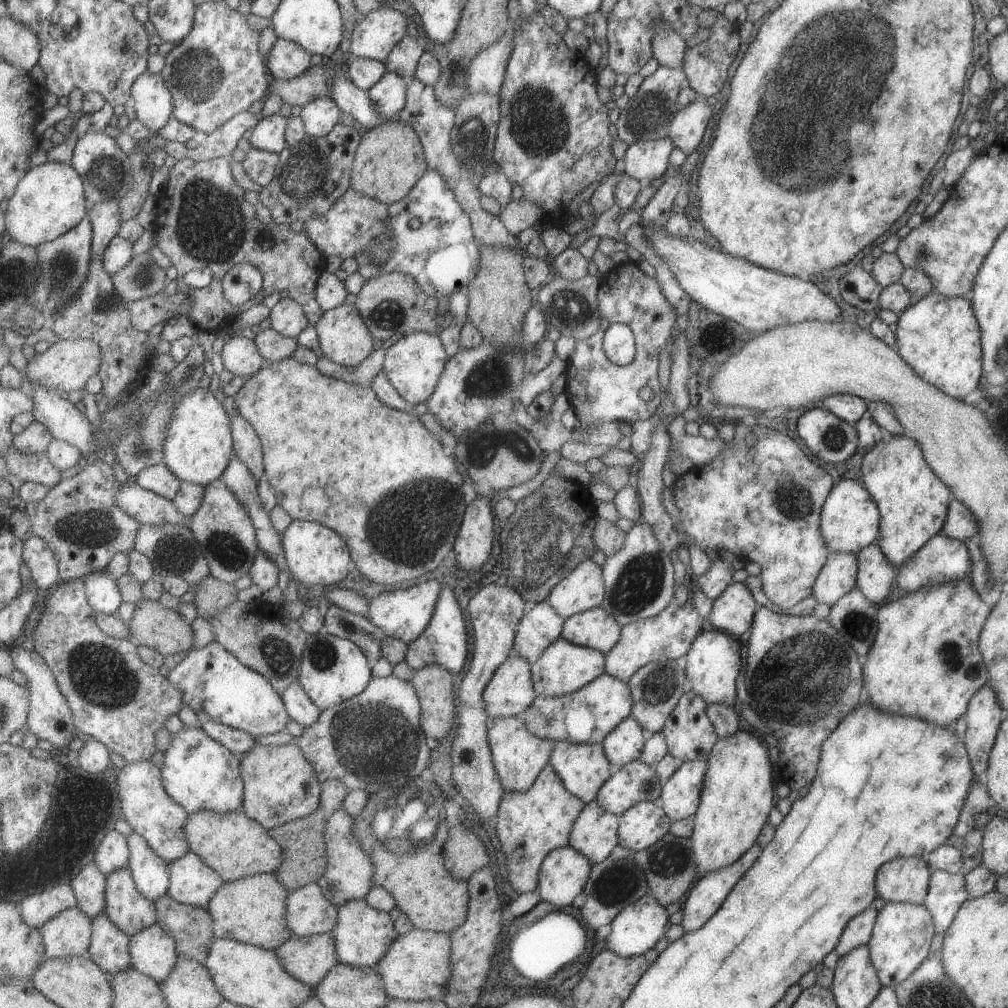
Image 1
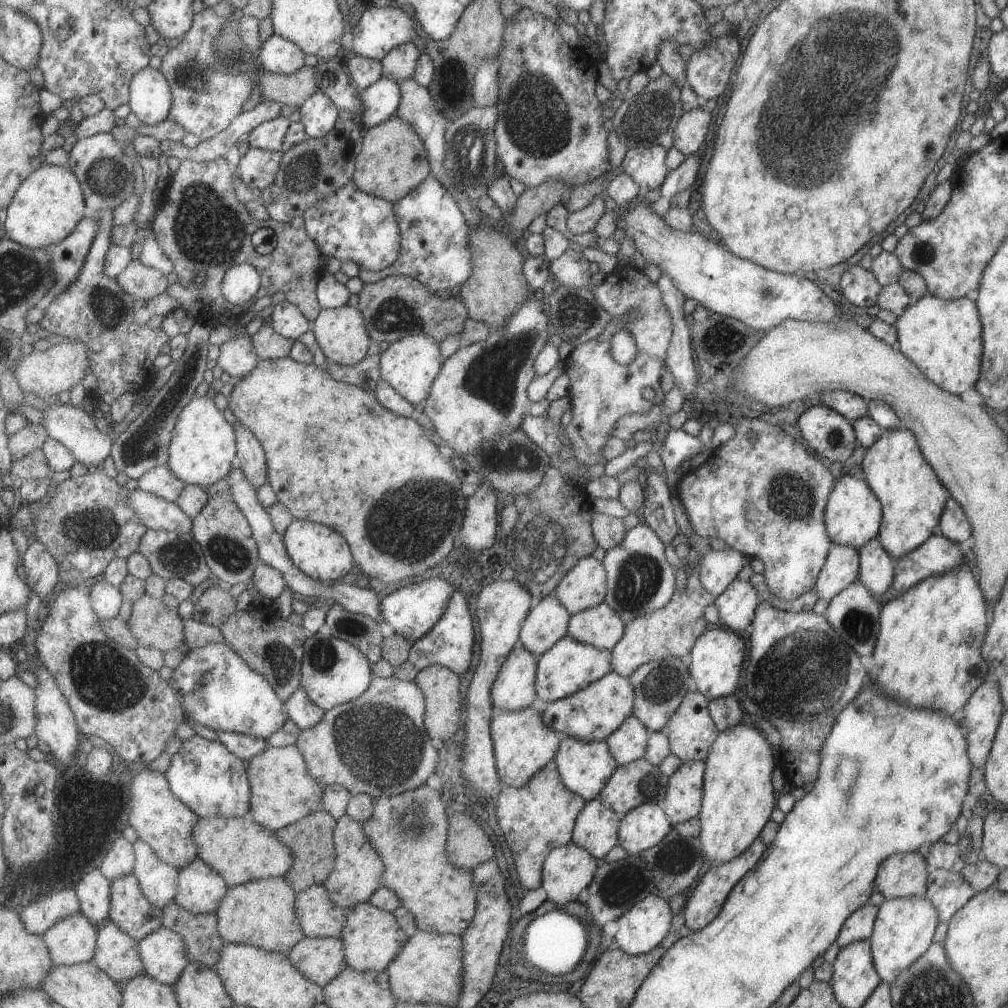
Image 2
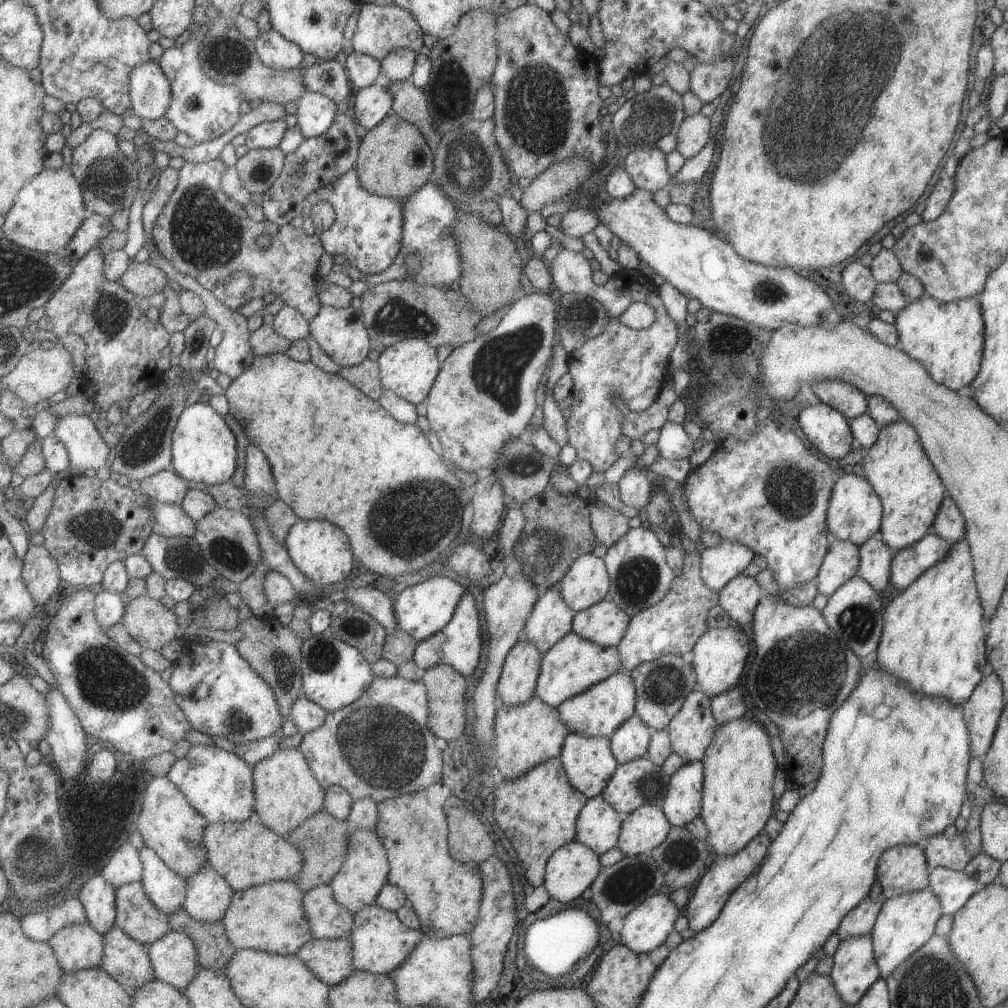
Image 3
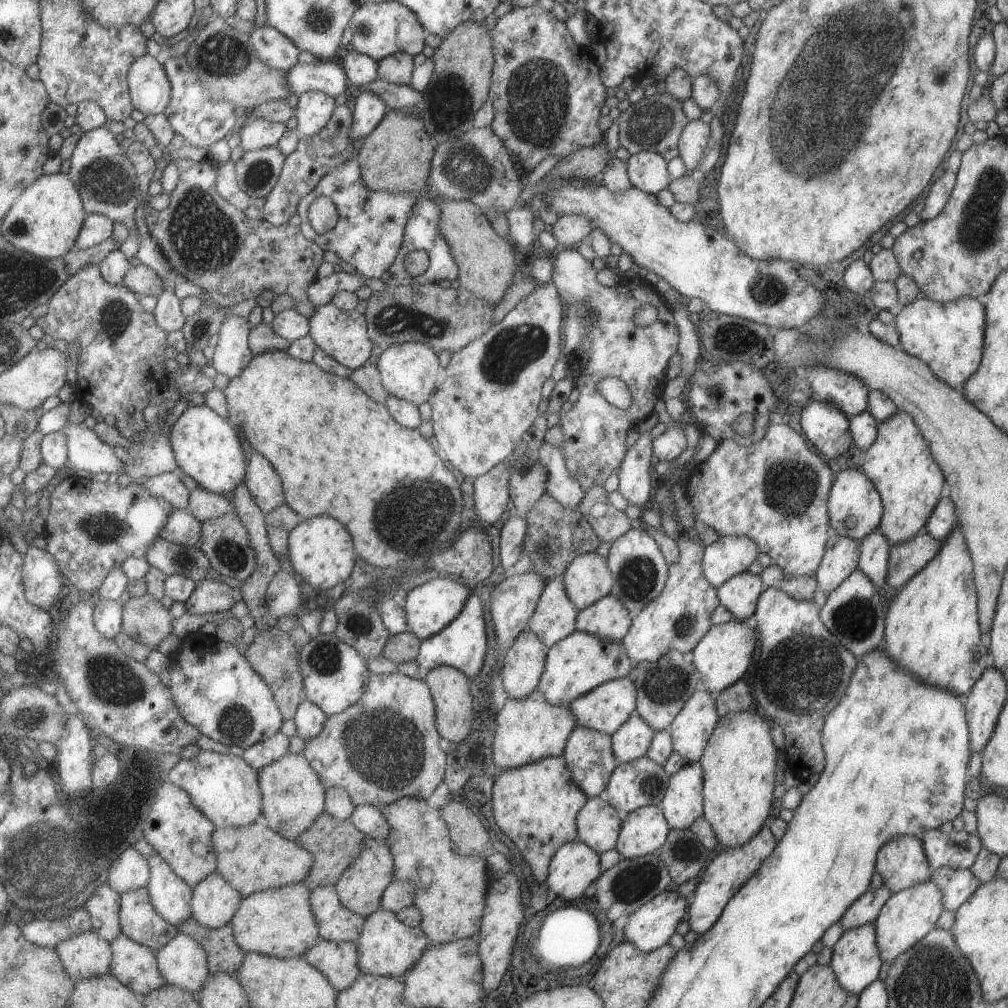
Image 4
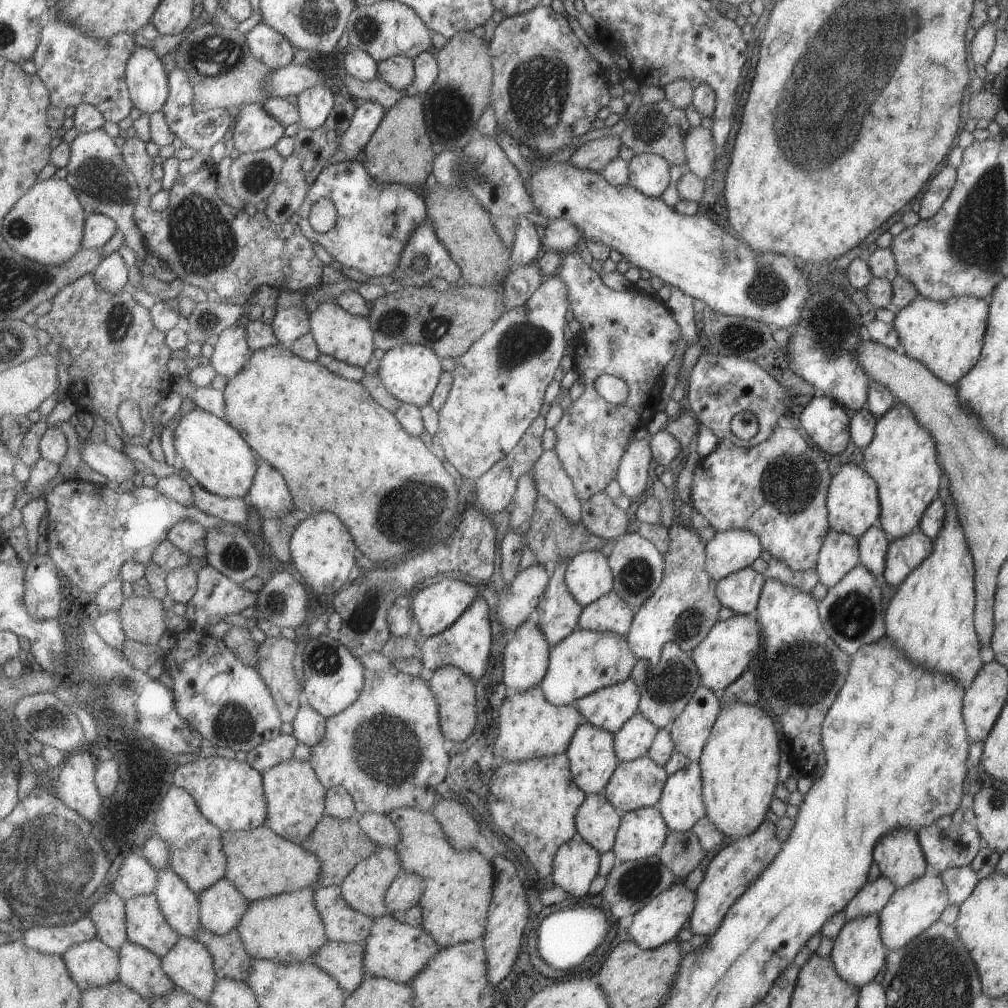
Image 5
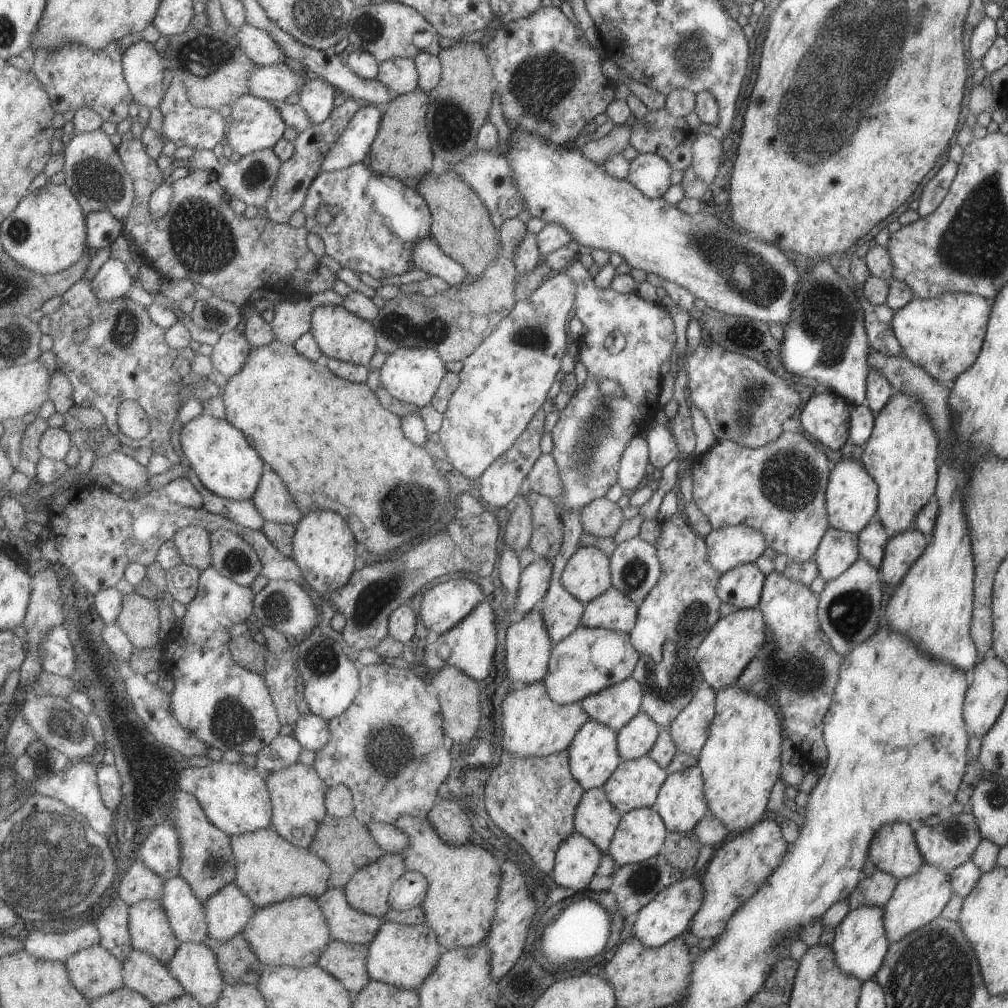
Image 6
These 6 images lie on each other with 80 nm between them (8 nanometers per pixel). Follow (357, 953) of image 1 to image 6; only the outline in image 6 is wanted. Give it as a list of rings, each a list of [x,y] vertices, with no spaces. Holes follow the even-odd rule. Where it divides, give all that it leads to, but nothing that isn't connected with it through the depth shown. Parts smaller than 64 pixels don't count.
[[[386,921],[377,938],[370,944],[368,971],[372,980],[419,991],[429,976],[435,972],[441,957],[446,952],[438,934],[429,924],[411,926]]]

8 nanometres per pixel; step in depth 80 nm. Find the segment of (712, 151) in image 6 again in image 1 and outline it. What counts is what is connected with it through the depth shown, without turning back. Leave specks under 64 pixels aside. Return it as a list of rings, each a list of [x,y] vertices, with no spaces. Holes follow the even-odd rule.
[[[690,103],[687,107],[676,110],[668,126],[668,137],[671,144],[687,156],[697,148],[703,138],[705,126],[713,110],[707,103]]]

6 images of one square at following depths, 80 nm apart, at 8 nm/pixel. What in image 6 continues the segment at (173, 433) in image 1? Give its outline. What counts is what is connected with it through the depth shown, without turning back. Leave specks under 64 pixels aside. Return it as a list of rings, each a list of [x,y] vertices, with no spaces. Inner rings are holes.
[[[203,412],[181,429],[181,445],[191,468],[197,471],[199,478],[211,492],[236,501],[252,499],[255,496],[264,475],[264,458],[248,436],[240,428],[233,426],[227,418],[219,419]]]

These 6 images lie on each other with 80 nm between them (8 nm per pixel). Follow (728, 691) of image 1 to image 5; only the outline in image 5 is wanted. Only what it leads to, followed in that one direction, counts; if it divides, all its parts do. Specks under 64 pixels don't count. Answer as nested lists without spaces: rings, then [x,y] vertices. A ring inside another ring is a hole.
[[[736,614],[713,624],[691,654],[700,674],[701,686],[711,689],[716,694],[721,694],[726,686],[729,686],[733,680],[737,680],[737,677],[751,666],[751,661],[759,652],[759,646],[761,646],[759,630],[760,626],[754,614]]]

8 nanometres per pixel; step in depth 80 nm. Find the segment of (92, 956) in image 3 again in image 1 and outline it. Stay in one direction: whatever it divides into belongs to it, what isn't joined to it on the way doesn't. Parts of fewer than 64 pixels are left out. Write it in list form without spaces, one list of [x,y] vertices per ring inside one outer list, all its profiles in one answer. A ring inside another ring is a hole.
[[[77,907],[63,911],[40,928],[49,959],[89,956],[92,946],[93,918]]]

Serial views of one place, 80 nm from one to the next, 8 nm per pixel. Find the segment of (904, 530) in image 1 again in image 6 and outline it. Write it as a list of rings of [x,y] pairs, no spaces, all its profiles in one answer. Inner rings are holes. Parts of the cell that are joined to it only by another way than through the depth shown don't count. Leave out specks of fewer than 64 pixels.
[[[892,393],[890,399],[879,412],[874,415],[874,425],[871,436],[861,446],[861,464],[874,478],[878,486],[877,510],[875,518],[894,533],[913,528],[916,514],[925,503],[932,499],[938,471],[938,454],[940,440],[936,430],[930,425],[920,400],[913,395]]]

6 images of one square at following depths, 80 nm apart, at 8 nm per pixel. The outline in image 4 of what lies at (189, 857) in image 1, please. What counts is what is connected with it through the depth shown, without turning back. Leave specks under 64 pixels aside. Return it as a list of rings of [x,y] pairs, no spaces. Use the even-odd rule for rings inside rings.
[[[219,872],[194,888],[193,918],[212,929],[232,924],[244,896]]]

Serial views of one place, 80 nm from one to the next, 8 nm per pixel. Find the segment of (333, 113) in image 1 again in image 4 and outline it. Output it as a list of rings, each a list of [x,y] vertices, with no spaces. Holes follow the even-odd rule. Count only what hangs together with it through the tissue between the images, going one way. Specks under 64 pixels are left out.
[[[309,91],[299,96],[296,109],[297,129],[303,136],[316,135],[328,126],[337,104],[323,91]]]

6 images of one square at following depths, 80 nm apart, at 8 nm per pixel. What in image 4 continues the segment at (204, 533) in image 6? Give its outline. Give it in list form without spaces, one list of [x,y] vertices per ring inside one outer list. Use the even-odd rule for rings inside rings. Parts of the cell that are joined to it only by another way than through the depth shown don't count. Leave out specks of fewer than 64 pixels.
[[[175,509],[169,517],[168,525],[160,536],[168,541],[188,547],[201,546],[203,522],[193,513]]]

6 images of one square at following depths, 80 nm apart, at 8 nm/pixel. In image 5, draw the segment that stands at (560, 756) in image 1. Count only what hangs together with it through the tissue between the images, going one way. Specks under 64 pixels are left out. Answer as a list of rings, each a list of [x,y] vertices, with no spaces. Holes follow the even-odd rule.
[[[581,723],[573,732],[564,752],[568,758],[568,767],[573,782],[586,794],[601,792],[619,764],[613,746],[613,734],[591,723]]]

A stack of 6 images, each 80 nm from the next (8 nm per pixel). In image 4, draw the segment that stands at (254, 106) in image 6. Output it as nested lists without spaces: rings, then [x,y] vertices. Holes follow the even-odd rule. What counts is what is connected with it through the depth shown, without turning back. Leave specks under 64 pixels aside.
[[[253,119],[239,129],[240,146],[244,151],[277,147],[287,132],[285,123],[276,123],[267,119]]]

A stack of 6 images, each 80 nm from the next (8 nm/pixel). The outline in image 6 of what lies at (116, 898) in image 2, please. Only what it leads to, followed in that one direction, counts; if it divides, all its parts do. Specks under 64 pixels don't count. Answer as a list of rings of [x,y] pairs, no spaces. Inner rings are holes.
[[[142,900],[130,905],[130,931],[135,949],[152,954],[166,965],[181,944],[161,901]]]

